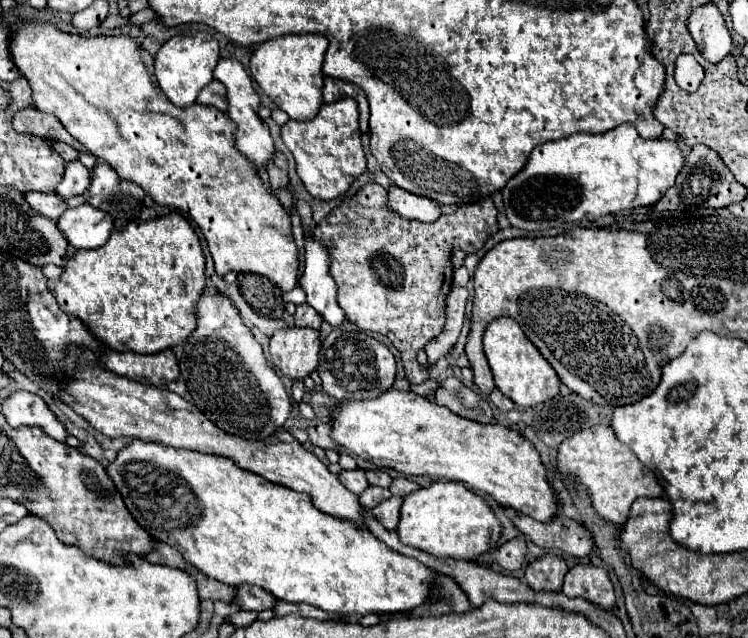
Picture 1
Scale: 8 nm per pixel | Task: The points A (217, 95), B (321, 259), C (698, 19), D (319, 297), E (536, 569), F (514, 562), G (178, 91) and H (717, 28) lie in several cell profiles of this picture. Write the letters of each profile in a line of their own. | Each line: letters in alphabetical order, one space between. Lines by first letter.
A
B D
C H
E
F
G

